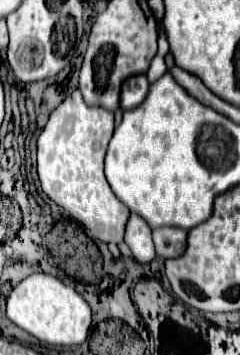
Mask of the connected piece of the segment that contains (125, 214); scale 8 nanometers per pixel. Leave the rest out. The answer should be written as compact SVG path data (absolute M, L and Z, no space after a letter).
M76 89L56 107L38 137L38 175L42 191L80 221L94 239L122 243L130 211L112 193L104 177L104 155L114 131L114 113L88 107Z

